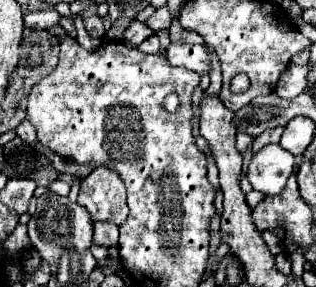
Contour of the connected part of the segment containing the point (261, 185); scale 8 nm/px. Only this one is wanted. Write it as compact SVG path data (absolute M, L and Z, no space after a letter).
M268 144L252 156L248 166L248 180L252 182L254 190L262 192L264 196L276 196L284 190L292 170L294 156L278 144Z

